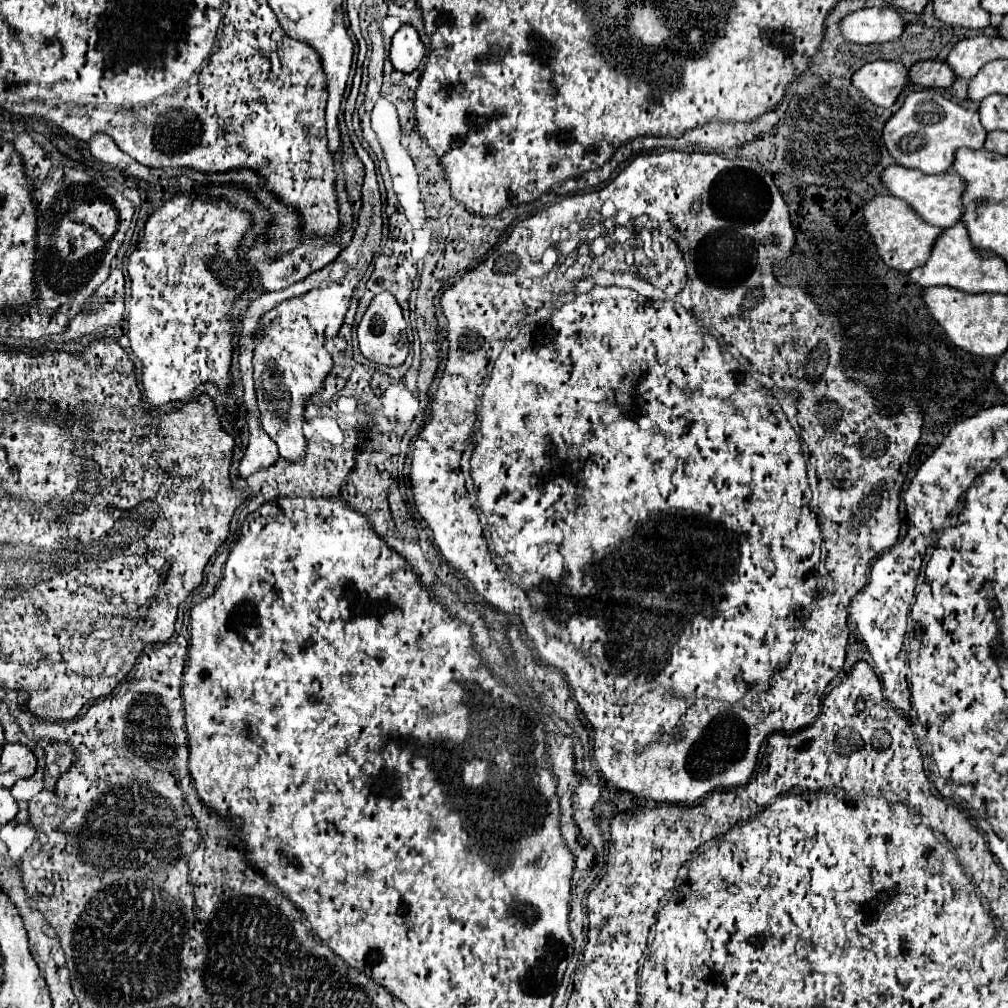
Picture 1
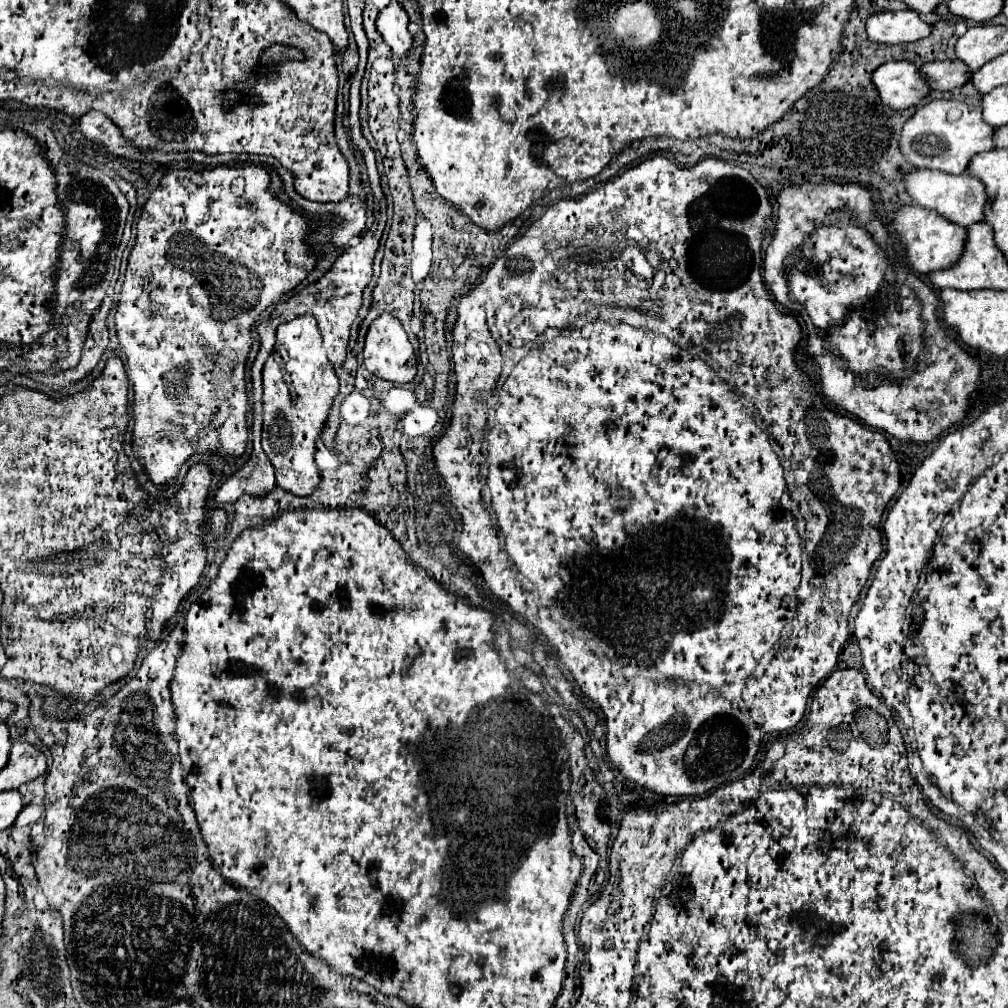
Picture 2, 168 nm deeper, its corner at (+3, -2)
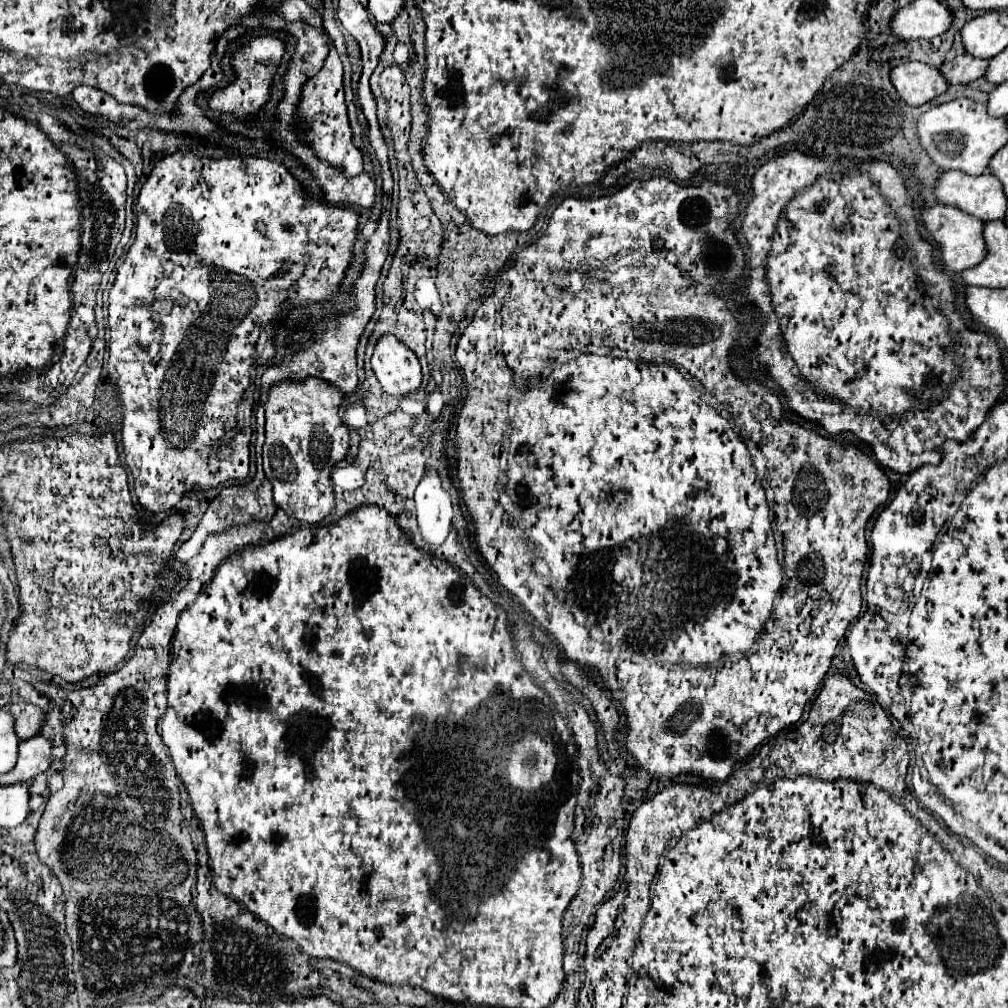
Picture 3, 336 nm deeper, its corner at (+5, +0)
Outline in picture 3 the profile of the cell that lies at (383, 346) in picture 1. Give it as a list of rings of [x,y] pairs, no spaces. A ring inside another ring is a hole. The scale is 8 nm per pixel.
[[[386,334],[376,342],[372,354],[372,370],[390,396],[404,396],[418,390],[422,382],[422,370],[416,354],[406,348],[404,342]]]

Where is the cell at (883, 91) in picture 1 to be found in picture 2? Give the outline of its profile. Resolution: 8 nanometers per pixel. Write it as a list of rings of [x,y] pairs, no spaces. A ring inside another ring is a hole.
[[[886,62],[872,74],[884,104],[896,110],[918,106],[930,94],[930,86],[912,62]]]

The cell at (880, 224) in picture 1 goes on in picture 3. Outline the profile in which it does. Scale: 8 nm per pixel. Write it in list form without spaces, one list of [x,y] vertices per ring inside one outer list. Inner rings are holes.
[[[936,204],[922,212],[922,224],[928,230],[928,234],[934,238],[936,248],[940,252],[940,260],[946,270],[962,272],[970,266],[976,266],[984,258],[982,254],[986,254],[986,246],[984,246],[984,236],[982,236],[982,228],[984,228],[982,220],[972,218],[970,214],[964,214],[958,208]]]

